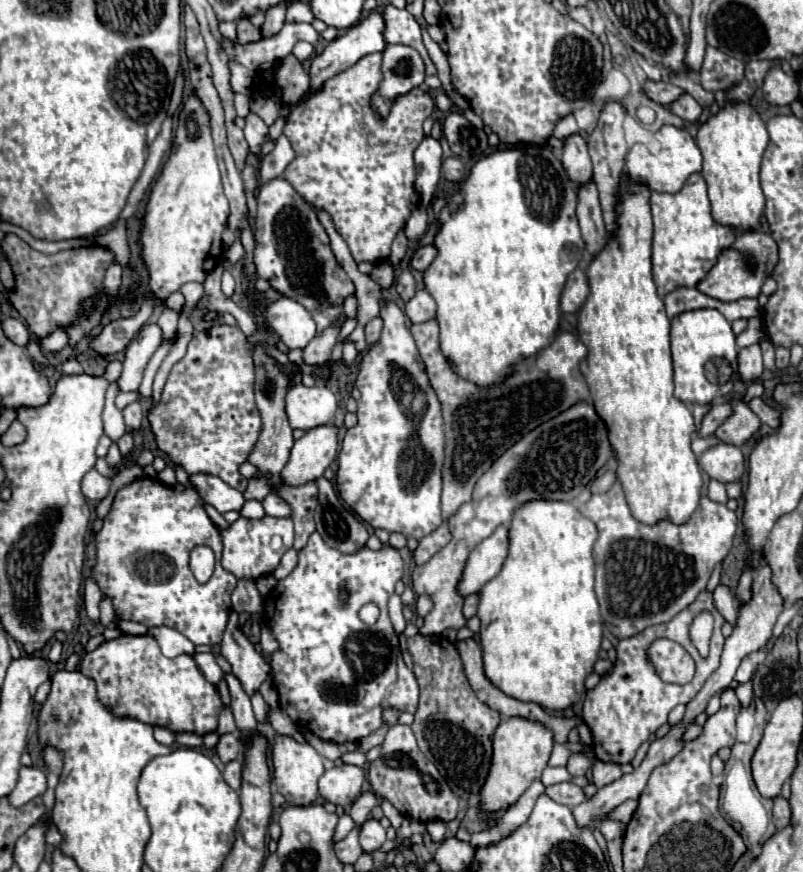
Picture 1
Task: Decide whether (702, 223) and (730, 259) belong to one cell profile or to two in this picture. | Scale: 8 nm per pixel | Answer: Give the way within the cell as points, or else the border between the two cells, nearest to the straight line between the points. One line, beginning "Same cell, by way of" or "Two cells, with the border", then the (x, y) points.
Two cells, with the border (697, 288), (698, 283), (703, 281), (712, 270), (712, 267), (716, 265), (719, 256), (734, 243), (737, 233)

